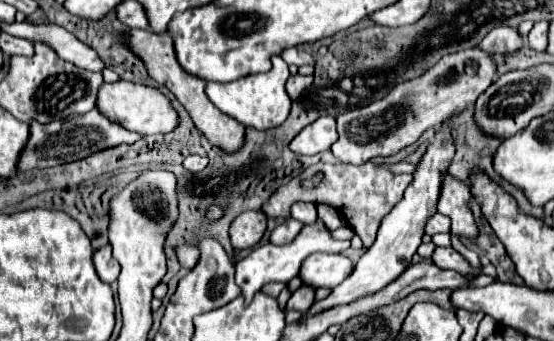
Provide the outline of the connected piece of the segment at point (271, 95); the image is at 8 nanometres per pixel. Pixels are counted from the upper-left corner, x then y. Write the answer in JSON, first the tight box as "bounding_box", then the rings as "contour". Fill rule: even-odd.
{"bounding_box":[207,55,291,129],"contour":[[[275,55],[273,59],[273,69],[267,73],[257,73],[257,75],[247,75],[239,81],[229,81],[229,83],[217,83],[217,81],[209,81],[207,83],[207,95],[209,99],[215,103],[215,107],[219,111],[223,111],[225,115],[237,119],[239,123],[243,123],[245,127],[253,127],[253,129],[271,129],[281,125],[291,109],[291,99],[285,91],[285,83],[289,79],[289,67],[287,63]]]}

